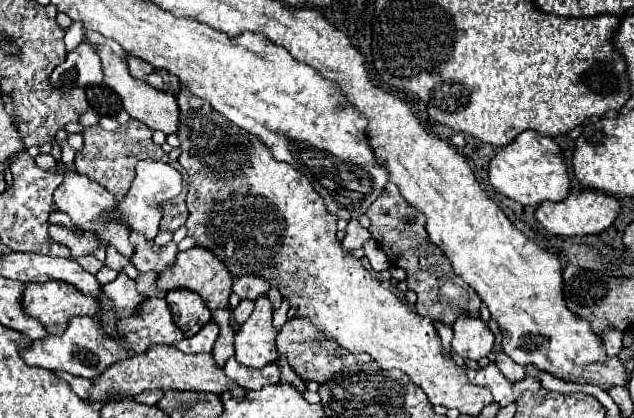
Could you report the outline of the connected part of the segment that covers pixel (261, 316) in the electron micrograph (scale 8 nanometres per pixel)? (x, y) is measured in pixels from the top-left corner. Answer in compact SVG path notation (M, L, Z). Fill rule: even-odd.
M261 296L261 298L257 298L255 310L253 310L253 314L249 316L249 320L247 320L247 322L241 326L241 330L235 334L235 358L237 358L241 364L249 366L249 368L263 368L263 366L267 366L267 364L271 364L271 362L279 364L279 368L281 368L281 382L291 383L299 393L303 393L307 389L305 383L299 376L295 376L295 372L293 372L293 368L289 366L287 358L281 356L281 354L277 352L277 348L275 348L275 338L277 338L277 334L279 334L279 332L277 332L275 326L273 326L273 306L271 306L271 302L269 302L267 296Z

